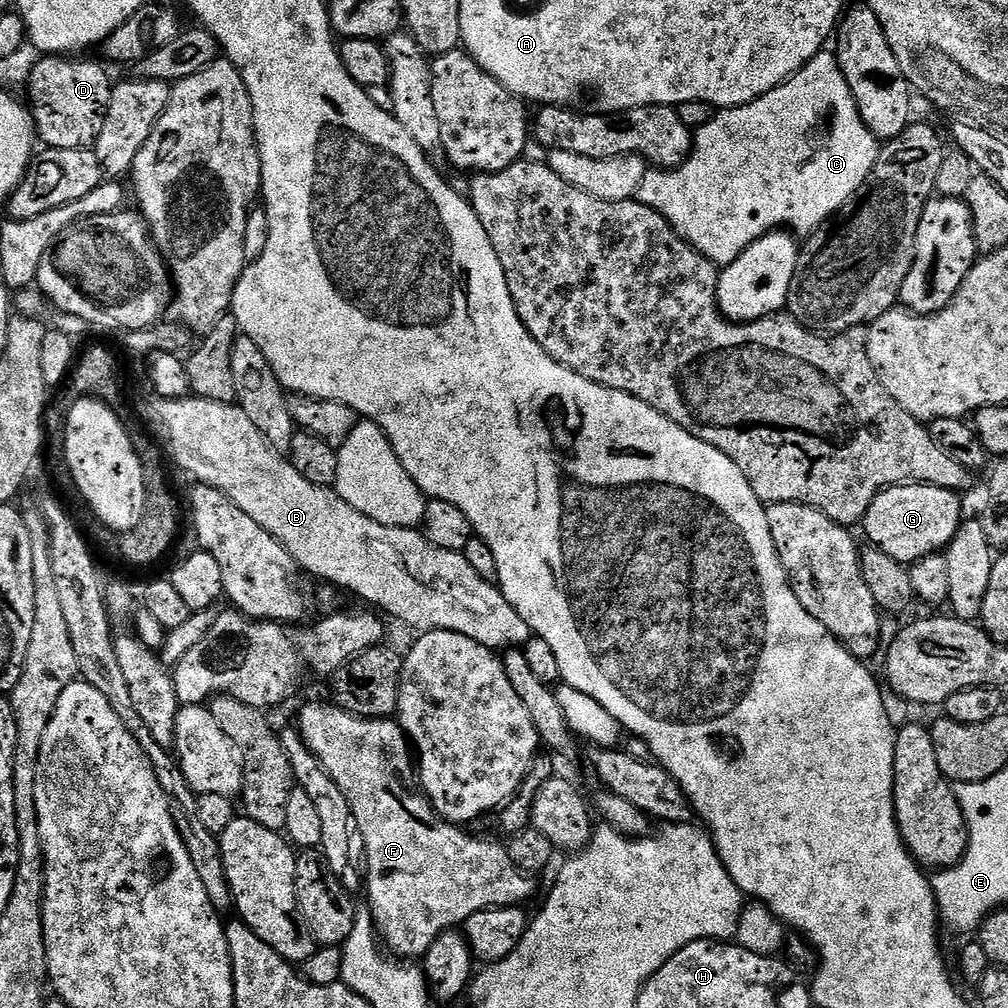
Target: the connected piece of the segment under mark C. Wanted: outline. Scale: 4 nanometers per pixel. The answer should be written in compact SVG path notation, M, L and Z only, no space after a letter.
M821 50L810 63L805 64L790 79L784 81L774 90L770 90L764 96L759 96L754 102L744 104L740 108L725 108L717 111L715 115L713 120L708 120L700 129L698 127L695 129L692 151L688 153L688 158L683 164L679 164L671 170L652 170L645 175L638 199L641 204L648 205L655 212L661 212L673 229L691 247L695 248L704 259L712 261L717 266L734 263L755 240L760 239L769 230L779 229L780 223L792 223L793 230L791 229L791 231L800 238L807 238L817 232L864 185L882 151L876 136L864 125L858 114L858 108L852 97L850 86L840 69L840 63L836 60L835 55L828 50Z

